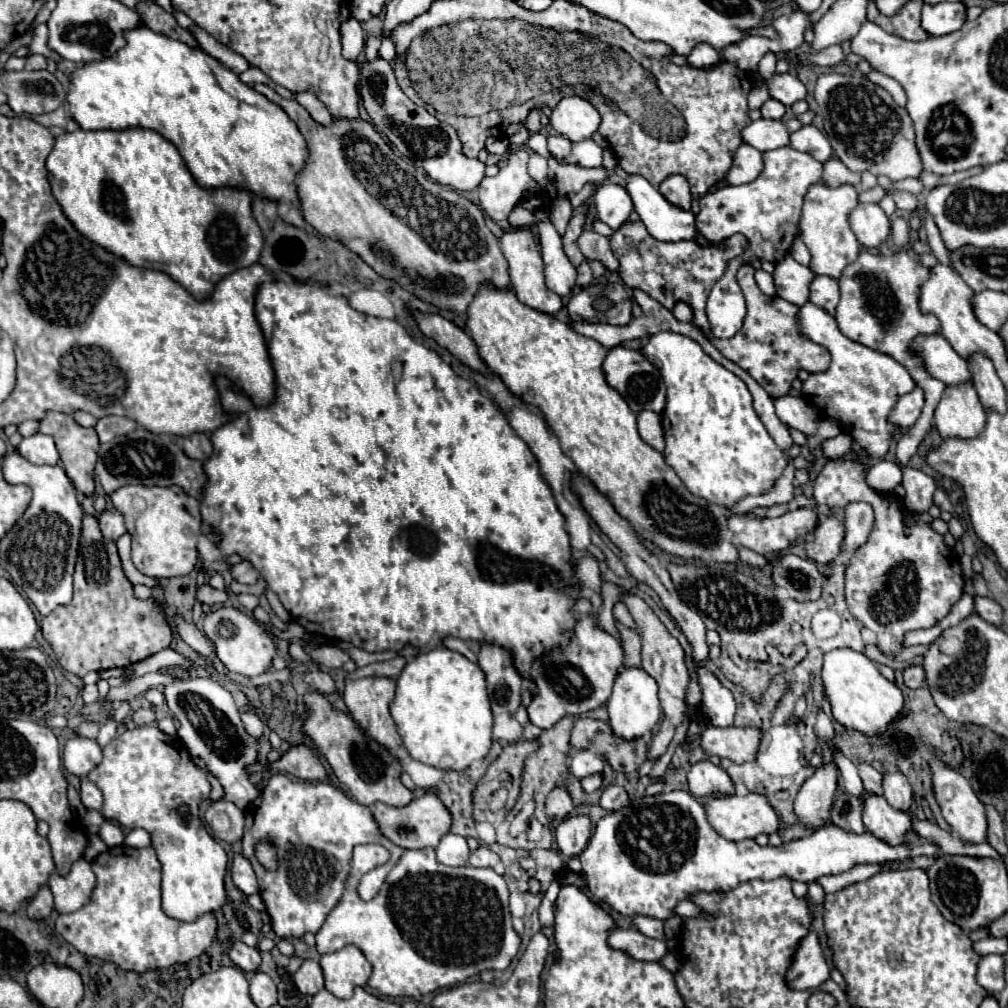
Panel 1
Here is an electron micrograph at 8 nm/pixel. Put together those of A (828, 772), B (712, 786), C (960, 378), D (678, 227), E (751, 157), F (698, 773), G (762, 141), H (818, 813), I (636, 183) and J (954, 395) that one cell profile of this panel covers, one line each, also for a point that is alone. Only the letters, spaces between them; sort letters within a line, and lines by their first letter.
A H
B F
C
D I
E
G
J

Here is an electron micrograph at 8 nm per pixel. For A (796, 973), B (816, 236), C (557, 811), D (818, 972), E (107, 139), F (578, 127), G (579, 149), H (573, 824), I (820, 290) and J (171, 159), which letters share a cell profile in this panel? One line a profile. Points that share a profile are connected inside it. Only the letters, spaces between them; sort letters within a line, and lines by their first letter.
A D
B
C
E J
F
G
H
I

